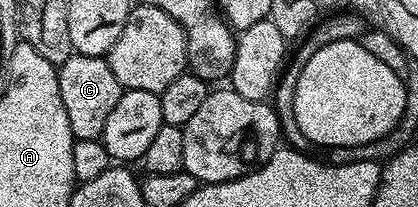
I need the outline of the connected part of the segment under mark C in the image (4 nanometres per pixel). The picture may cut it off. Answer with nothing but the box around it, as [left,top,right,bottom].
[57,55,123,140]

